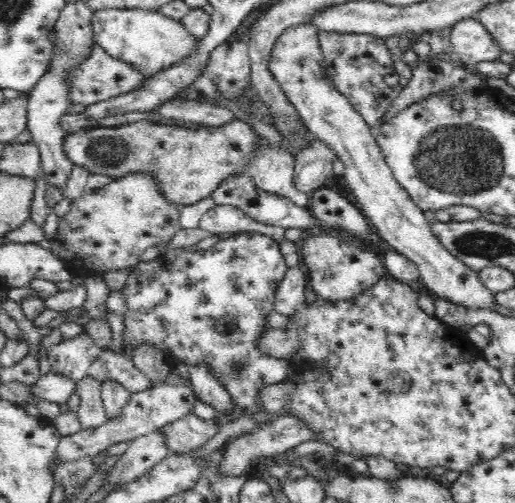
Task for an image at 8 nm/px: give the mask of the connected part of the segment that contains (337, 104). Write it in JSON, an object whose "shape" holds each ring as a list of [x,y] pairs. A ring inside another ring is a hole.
{"shape":[[[311,22],[293,25],[275,42],[269,60],[270,70],[285,95],[309,131],[344,163],[342,178],[353,191],[355,205],[375,225],[379,236],[417,264],[422,284],[430,294],[467,307],[493,309],[495,295],[483,286],[478,272],[471,270],[439,244],[424,212],[415,206],[409,193],[394,177],[376,140],[376,134],[328,77],[328,67],[318,41],[319,31],[319,27]]]}

